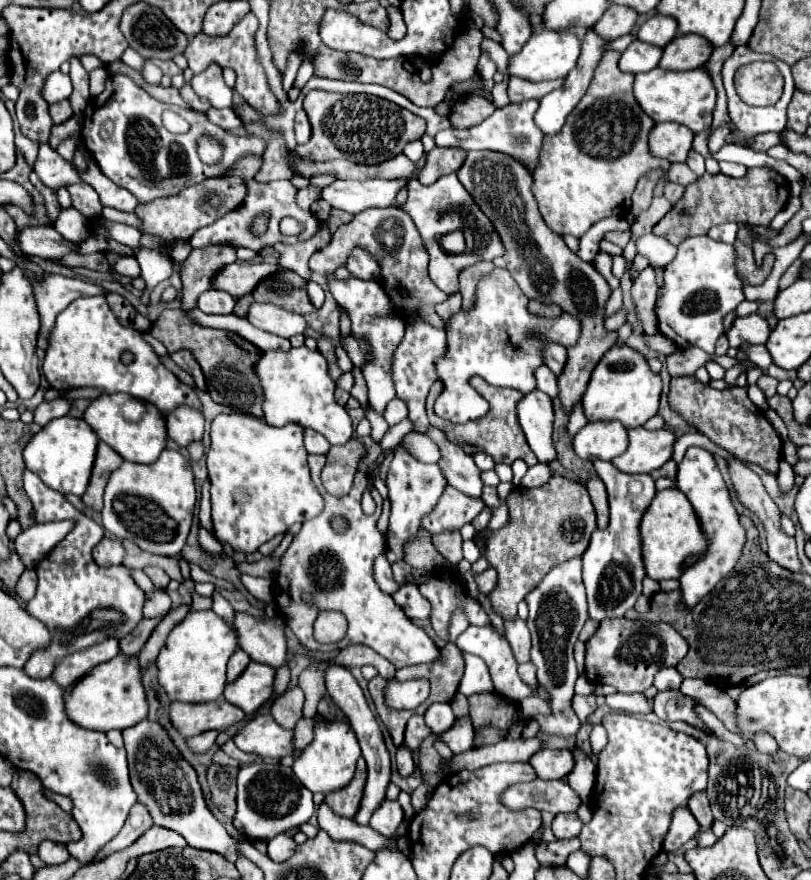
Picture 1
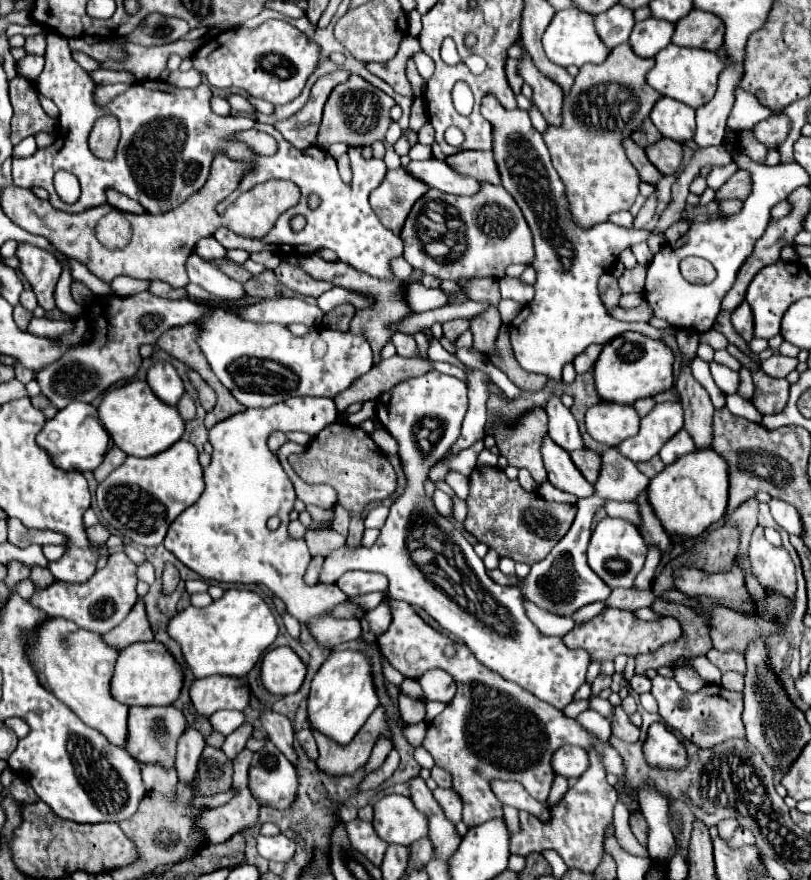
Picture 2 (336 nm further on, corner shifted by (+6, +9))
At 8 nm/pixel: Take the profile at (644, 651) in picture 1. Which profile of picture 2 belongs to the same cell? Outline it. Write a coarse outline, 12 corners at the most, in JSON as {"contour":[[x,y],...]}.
{"contour":[[607,607],[563,641],[591,659],[653,653],[679,639],[671,617],[657,623]]}

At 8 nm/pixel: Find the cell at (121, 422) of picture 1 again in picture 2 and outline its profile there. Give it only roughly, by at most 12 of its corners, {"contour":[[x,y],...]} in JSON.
{"contour":[[139,379],[109,389],[99,419],[127,455],[151,457],[185,421]]}

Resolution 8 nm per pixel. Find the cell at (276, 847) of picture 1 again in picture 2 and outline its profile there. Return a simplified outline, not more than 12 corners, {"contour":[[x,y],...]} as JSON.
{"contour":[[285,835],[257,837],[257,851],[267,861],[287,863],[295,843]]}

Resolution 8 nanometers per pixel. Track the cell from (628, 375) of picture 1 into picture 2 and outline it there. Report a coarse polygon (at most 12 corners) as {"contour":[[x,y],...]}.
{"contour":[[627,331],[603,345],[597,393],[613,403],[673,387],[675,355]]}

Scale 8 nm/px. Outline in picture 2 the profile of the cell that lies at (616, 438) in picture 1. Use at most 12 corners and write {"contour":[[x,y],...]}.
{"contour":[[611,401],[585,415],[587,433],[607,447],[637,435],[633,405]]}

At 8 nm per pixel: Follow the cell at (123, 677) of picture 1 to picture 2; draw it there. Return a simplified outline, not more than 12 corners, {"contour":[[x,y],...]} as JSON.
{"contour":[[157,641],[121,649],[111,693],[173,705],[185,671]]}

